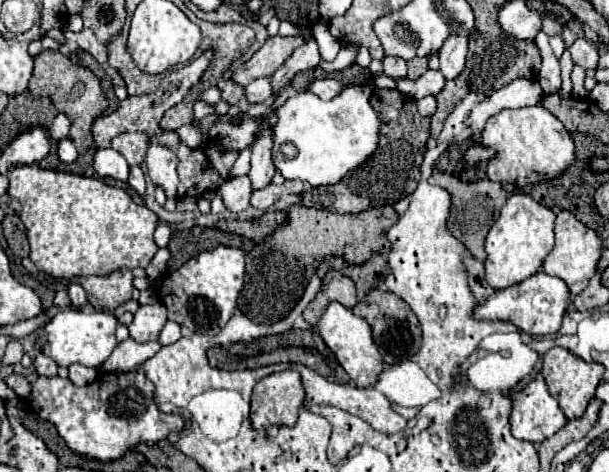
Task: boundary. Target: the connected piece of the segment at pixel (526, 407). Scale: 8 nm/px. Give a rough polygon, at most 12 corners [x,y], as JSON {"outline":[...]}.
{"outline":[[535,377],[511,393],[515,439],[541,443],[567,423]]}

